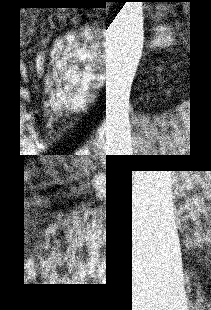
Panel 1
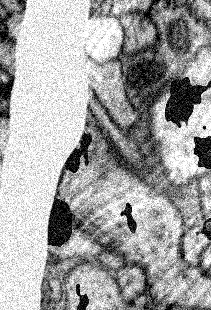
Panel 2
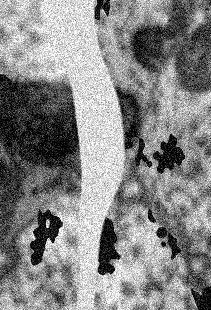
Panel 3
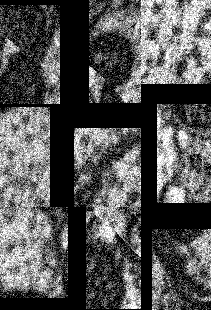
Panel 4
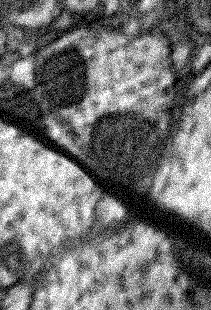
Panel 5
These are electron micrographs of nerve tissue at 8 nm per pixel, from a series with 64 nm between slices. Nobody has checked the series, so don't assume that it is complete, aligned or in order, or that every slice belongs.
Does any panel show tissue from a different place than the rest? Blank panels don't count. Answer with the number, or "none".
2

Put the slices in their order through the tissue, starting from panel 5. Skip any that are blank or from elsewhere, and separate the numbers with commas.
5, 1, 4, 3

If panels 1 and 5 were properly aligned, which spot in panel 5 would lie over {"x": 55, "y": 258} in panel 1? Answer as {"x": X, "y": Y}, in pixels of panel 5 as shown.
{"x": 158, "y": 272}

